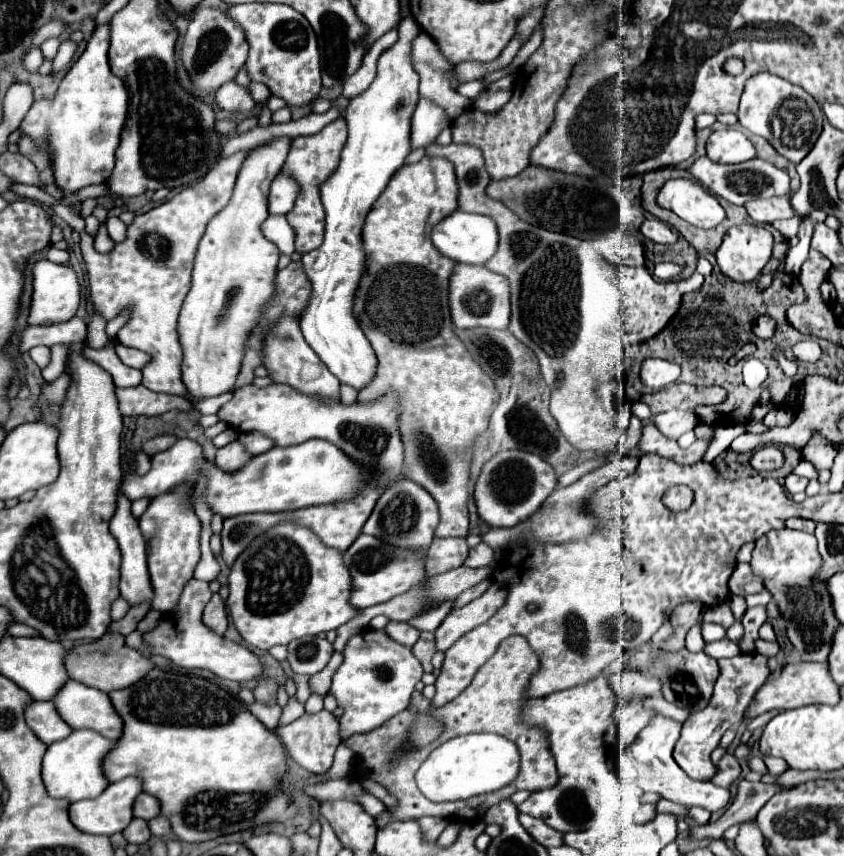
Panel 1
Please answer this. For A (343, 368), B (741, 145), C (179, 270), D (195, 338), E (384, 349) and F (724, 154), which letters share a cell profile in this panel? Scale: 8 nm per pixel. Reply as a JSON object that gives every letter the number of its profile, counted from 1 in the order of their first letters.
{"A":1,"B":2,"C":3,"D":4,"E":5,"F":2}

